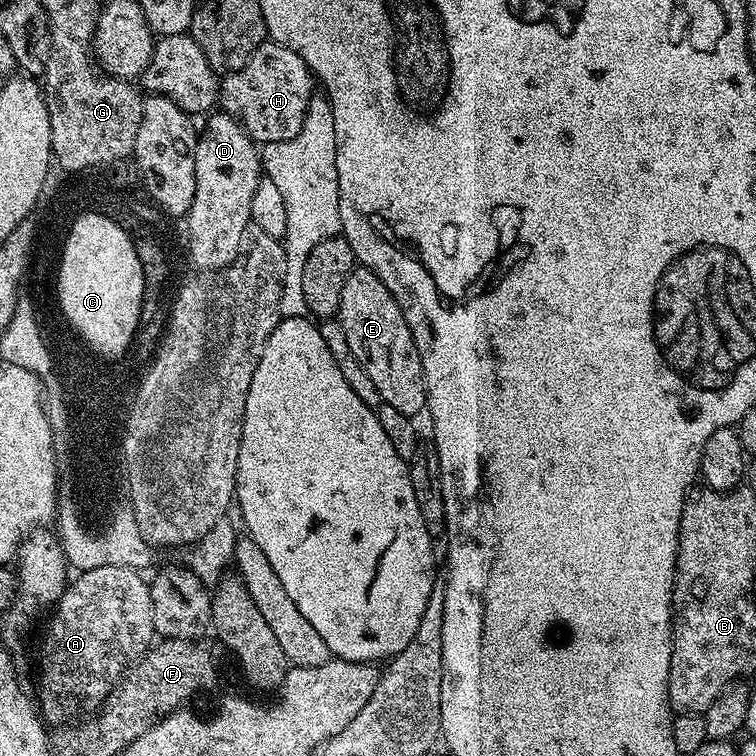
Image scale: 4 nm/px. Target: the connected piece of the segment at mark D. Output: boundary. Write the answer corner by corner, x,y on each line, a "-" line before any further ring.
213,111
204,122
194,150
196,189
192,205
188,208
187,222
196,231
197,242
220,246
228,238
228,200
247,202
254,198
254,190
258,190
258,182
262,178
262,155
243,124
227,112

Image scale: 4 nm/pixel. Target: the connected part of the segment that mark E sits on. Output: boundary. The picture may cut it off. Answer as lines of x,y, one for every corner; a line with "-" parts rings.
363,266
353,267
346,286
342,286
339,320
339,331
352,351
352,360
364,367
367,383
377,387
381,401
411,418
415,412
423,413
426,393
420,355
394,294
390,294
378,274

